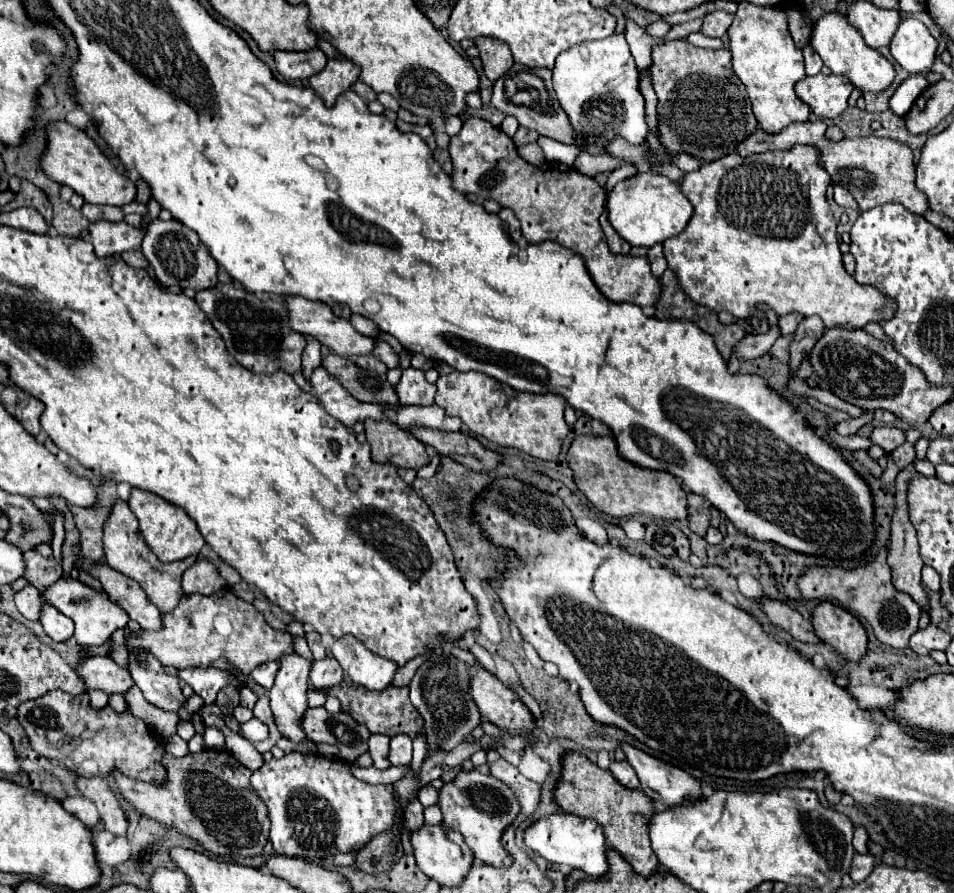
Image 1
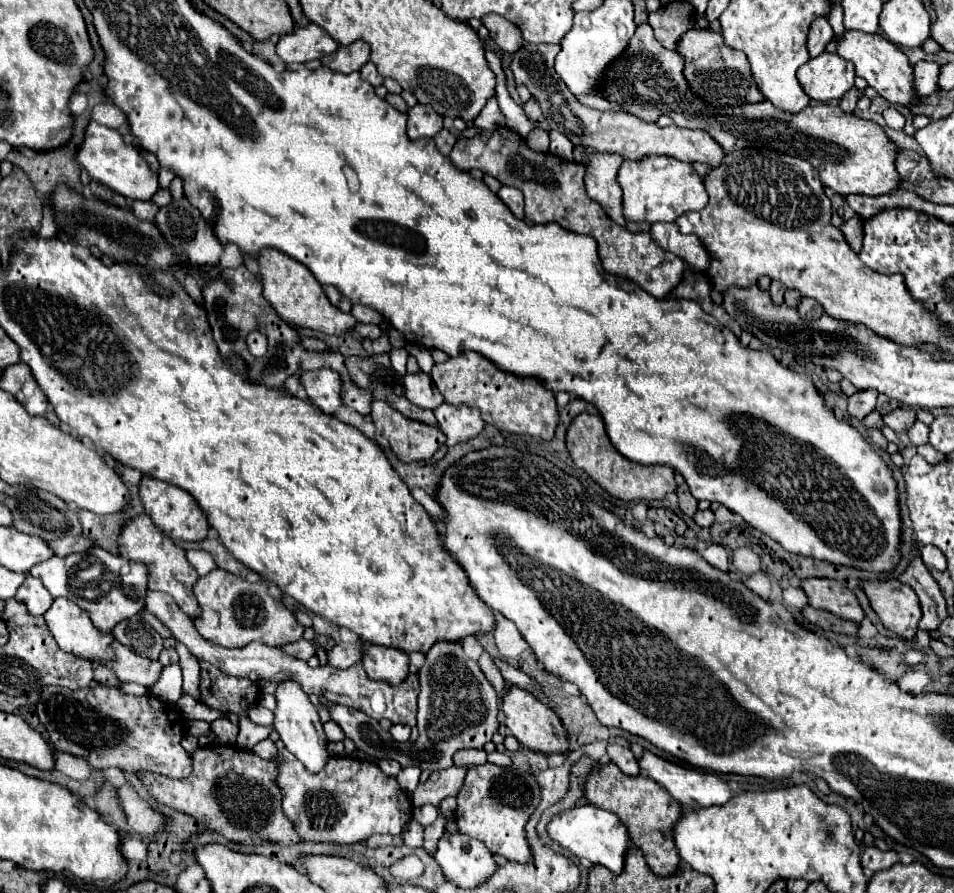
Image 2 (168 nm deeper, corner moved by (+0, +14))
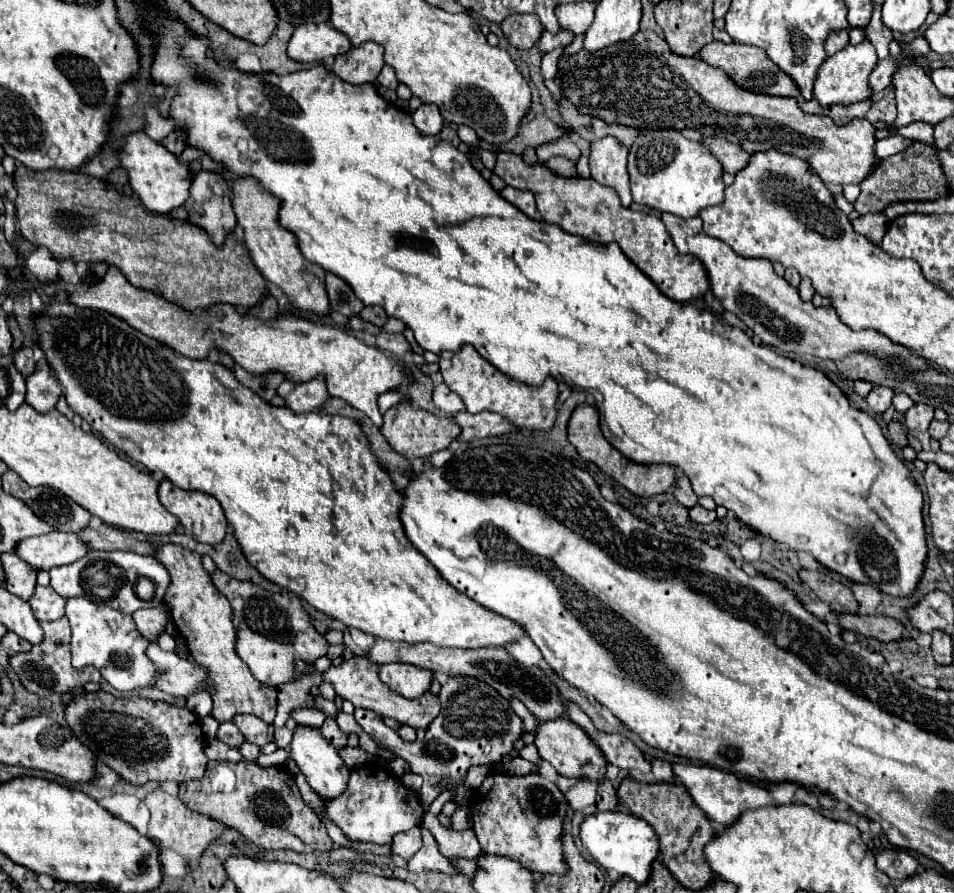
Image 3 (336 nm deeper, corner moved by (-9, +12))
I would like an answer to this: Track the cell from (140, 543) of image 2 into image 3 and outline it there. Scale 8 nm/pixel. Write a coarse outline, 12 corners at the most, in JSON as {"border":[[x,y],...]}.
{"border":[[163,544],[163,602],[213,680],[213,718],[273,724],[277,690],[235,652],[201,556]]}

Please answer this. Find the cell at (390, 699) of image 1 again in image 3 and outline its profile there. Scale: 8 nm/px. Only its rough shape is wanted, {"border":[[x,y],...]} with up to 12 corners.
{"border":[[353,656],[317,672],[297,660],[297,678],[319,674],[355,708],[411,728],[439,712],[429,690],[403,698],[381,684],[377,664]]}

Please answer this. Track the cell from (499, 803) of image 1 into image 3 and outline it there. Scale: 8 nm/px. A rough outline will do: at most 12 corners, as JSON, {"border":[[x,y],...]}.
{"border":[[491,772],[469,812],[485,854],[565,870],[567,800],[541,774]]}

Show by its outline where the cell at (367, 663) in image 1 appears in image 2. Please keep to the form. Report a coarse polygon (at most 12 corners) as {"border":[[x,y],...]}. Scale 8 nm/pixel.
{"border":[[368,644],[362,666],[368,678],[400,684],[408,654]]}

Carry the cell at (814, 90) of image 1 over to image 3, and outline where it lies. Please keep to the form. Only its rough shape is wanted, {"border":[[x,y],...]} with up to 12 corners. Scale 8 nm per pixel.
{"border":[[869,40],[845,46],[817,70],[819,104],[869,98],[877,54]]}

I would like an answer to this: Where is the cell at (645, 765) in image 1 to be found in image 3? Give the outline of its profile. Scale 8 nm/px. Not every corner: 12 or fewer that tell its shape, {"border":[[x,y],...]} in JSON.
{"border":[[673,764],[675,780],[717,826],[775,804],[731,772]]}

